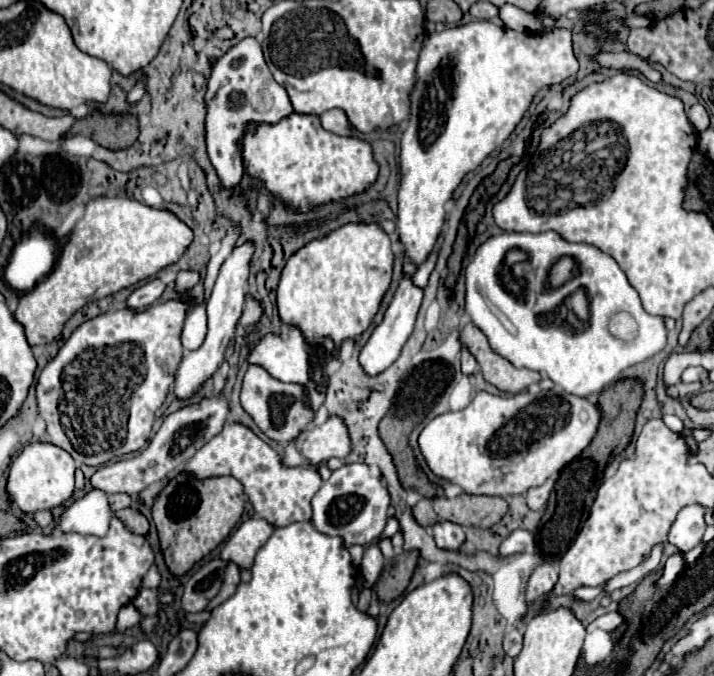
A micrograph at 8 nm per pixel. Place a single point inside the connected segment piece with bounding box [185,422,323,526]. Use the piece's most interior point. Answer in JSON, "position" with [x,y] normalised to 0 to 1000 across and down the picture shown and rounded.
{"position":[394,732]}

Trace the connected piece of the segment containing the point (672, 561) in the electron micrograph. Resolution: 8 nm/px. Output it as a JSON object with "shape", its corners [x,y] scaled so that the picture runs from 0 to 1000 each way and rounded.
{"shape":[[[945,820],[945,822],[937,822],[934,825],[934,831],[931,831],[931,837],[929,837],[929,846],[926,846],[926,852],[923,852],[923,858],[920,858],[920,867],[917,867],[917,873],[926,873],[934,861],[940,861],[940,858],[945,858],[945,852],[957,843],[957,822],[954,820]]]}

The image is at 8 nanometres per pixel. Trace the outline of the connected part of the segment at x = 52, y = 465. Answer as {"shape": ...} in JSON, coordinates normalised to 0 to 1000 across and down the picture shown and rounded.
{"shape":[[[57,654],[41,657],[38,663],[32,663],[32,669],[15,686],[10,728],[13,728],[15,740],[35,760],[85,749],[91,740],[99,737],[102,725],[105,725],[105,683],[102,683],[99,672],[85,666],[83,660],[57,657]]]}

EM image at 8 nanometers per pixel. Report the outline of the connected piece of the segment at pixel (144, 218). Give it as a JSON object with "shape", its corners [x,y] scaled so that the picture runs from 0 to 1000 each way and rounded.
{"shape":[[[172,290],[133,293],[105,331],[71,405],[29,438],[21,470],[35,482],[35,497],[43,512],[69,509],[85,494],[91,476],[122,447],[217,408],[223,399],[245,391],[268,358],[270,340],[237,311],[220,311]]]}

